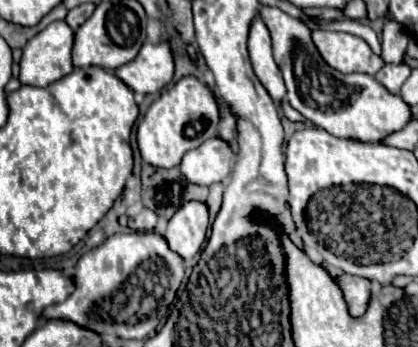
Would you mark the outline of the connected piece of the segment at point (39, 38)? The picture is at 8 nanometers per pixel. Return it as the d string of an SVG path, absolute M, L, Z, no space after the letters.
M54 21L46 29L42 29L38 35L34 35L22 53L20 59L20 81L24 85L34 85L34 87L46 87L60 77L68 75L74 71L72 65L72 45L74 45L74 29L66 21Z

